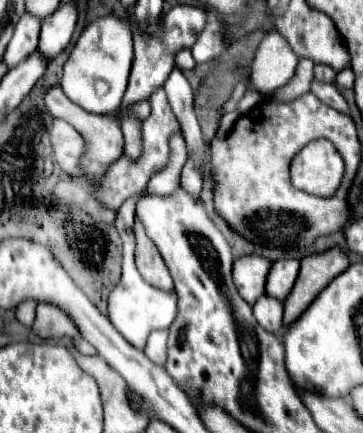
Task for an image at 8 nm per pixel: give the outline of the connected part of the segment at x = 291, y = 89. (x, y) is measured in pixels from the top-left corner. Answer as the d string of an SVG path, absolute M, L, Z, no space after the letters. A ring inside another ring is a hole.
M302 58L298 62L298 72L294 74L294 78L290 80L286 85L278 88L274 94L273 98L279 101L288 102L298 98L310 90L310 84L314 80L314 62L308 60L308 58Z

